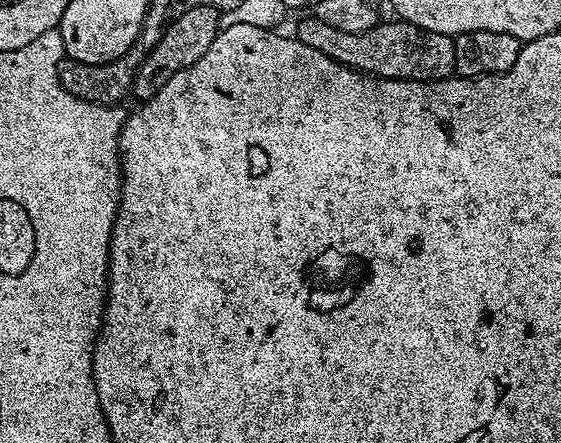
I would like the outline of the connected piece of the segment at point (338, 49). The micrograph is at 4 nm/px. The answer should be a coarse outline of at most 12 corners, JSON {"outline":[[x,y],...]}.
{"outline":[[309,16],[294,37],[382,78],[456,74],[453,35],[403,20],[355,34]]}

